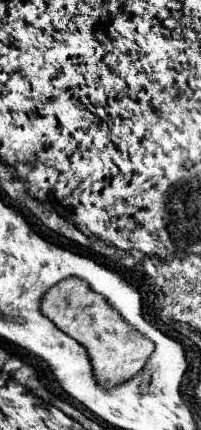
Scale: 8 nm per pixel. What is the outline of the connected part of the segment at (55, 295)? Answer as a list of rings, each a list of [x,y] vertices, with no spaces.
[[[66,278],[52,286],[42,298],[40,312],[50,318],[64,334],[72,336],[74,340],[80,340],[80,344],[88,352],[94,376],[102,384],[114,386],[132,378],[144,368],[146,358],[154,350],[150,340],[130,330],[130,326],[126,326],[122,318],[118,318],[118,312],[114,312],[114,308],[110,308],[100,294],[94,294],[90,286],[86,286],[86,282],[78,278]]]

